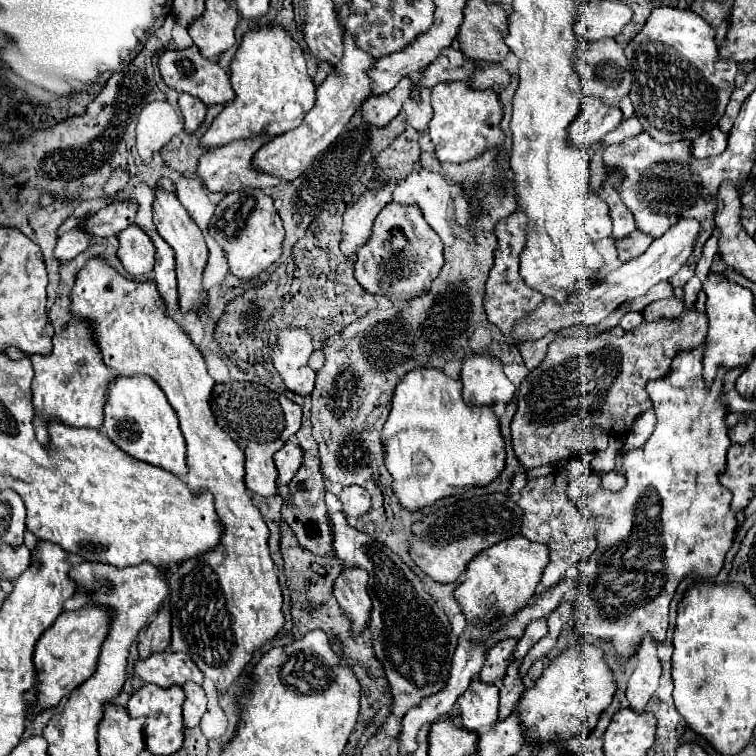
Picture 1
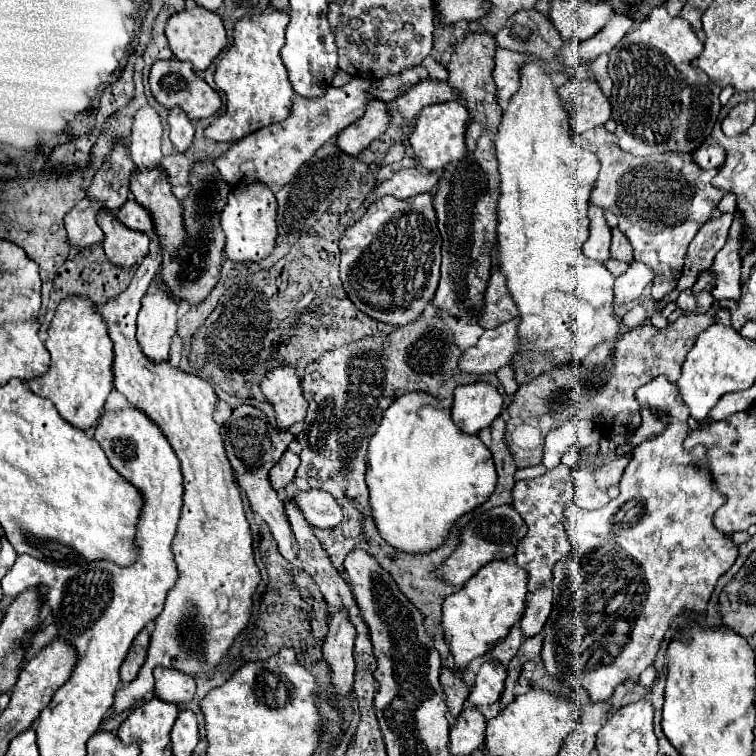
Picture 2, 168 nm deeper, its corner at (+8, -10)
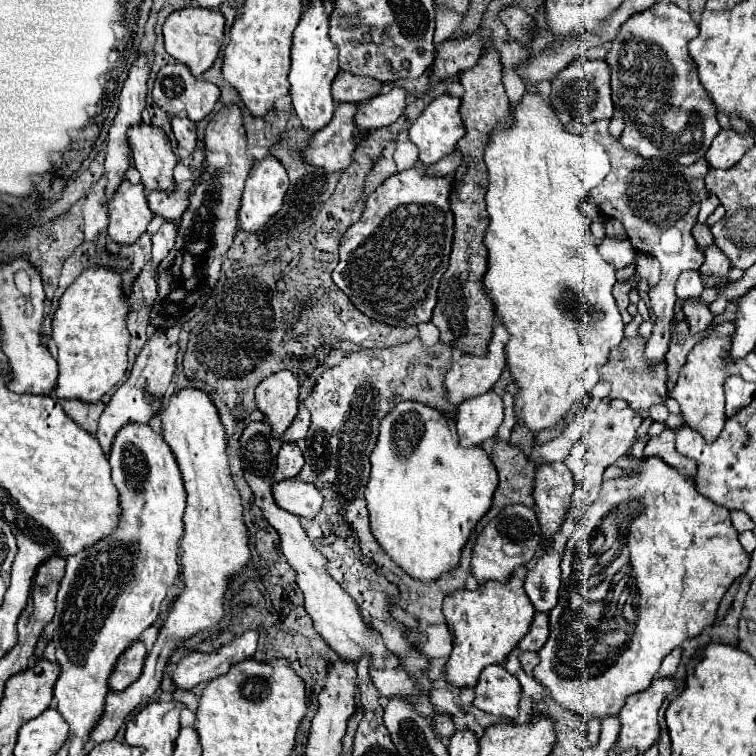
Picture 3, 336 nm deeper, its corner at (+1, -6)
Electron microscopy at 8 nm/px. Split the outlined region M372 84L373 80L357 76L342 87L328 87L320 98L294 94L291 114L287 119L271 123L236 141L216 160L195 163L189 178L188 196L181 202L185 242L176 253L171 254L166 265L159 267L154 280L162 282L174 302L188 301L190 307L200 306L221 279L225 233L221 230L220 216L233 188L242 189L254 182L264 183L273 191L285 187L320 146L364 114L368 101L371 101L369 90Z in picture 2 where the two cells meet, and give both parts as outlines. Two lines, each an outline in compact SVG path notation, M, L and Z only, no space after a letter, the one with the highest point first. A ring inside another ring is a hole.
M357 76L342 87L328 87L320 98L304 98L294 94L291 114L287 119L254 131L233 143L228 151L213 160L221 179L237 189L254 182L264 183L264 186L271 187L273 191L285 187L300 166L310 160L320 146L331 137L335 138L364 114L368 101L371 101L369 90L372 84L373 80Z
M213 160L195 163L189 178L188 196L181 202L185 242L176 253L171 254L166 265L159 267L154 280L162 282L174 302L188 301L190 307L200 306L221 279L225 233L221 230L220 216L232 191L233 186L221 179Z

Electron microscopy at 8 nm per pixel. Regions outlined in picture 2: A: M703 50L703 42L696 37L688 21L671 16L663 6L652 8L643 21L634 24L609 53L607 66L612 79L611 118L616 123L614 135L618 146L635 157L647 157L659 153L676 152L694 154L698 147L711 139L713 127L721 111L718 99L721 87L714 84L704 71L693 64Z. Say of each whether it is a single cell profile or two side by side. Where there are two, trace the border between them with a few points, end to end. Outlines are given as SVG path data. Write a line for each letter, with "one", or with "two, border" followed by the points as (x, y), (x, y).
A: one

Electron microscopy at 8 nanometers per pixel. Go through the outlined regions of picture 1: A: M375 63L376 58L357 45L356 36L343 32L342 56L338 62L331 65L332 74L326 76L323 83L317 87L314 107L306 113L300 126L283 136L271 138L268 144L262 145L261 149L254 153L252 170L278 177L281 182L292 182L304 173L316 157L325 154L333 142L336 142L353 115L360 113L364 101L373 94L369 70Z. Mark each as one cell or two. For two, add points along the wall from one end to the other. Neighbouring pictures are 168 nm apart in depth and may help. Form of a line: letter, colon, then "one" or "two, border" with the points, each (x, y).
A: one

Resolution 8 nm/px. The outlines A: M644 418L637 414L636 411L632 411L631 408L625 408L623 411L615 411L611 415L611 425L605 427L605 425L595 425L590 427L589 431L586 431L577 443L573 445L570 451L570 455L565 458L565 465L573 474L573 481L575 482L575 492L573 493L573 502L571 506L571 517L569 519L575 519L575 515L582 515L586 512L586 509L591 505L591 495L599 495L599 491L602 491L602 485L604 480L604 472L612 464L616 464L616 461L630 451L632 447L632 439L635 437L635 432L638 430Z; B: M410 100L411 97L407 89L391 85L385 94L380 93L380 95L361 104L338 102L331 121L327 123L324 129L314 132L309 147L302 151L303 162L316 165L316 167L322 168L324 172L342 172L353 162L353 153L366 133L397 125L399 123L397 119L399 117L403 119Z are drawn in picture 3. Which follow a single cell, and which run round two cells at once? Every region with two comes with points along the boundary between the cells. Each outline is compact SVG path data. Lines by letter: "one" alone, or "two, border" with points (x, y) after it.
A: one
B: two, border (360, 104), (354, 115), (354, 122), (365, 133)

